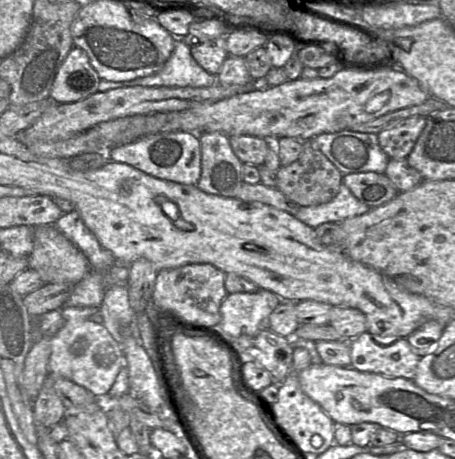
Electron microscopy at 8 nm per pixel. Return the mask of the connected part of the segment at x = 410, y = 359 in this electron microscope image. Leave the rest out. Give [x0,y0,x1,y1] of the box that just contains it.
[350,331,421,380]

